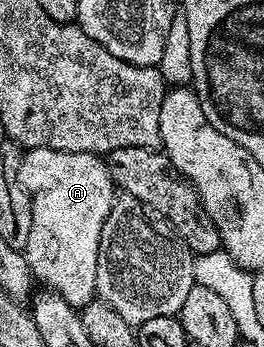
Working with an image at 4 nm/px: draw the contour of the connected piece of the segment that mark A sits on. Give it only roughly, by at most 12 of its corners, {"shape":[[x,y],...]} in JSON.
{"shape":[[32,148],[20,182],[39,285],[81,310],[96,293],[116,189],[92,152]]}

